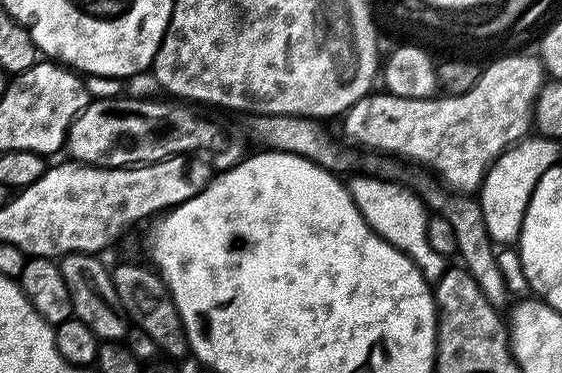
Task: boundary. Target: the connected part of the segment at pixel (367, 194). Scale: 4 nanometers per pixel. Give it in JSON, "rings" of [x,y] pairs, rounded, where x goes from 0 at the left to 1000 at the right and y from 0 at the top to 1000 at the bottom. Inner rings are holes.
{"rings":[[[676,475],[641,477],[648,480],[621,488],[617,507],[626,520],[626,534],[637,550],[648,590],[689,651],[701,657],[715,681],[726,684],[737,713],[754,735],[756,748],[763,753],[783,748],[794,724],[794,694],[792,686],[772,678],[772,668],[765,668],[765,646],[758,646],[758,603],[765,568],[756,555],[754,536],[738,509],[728,507],[710,488],[685,485]]]}

